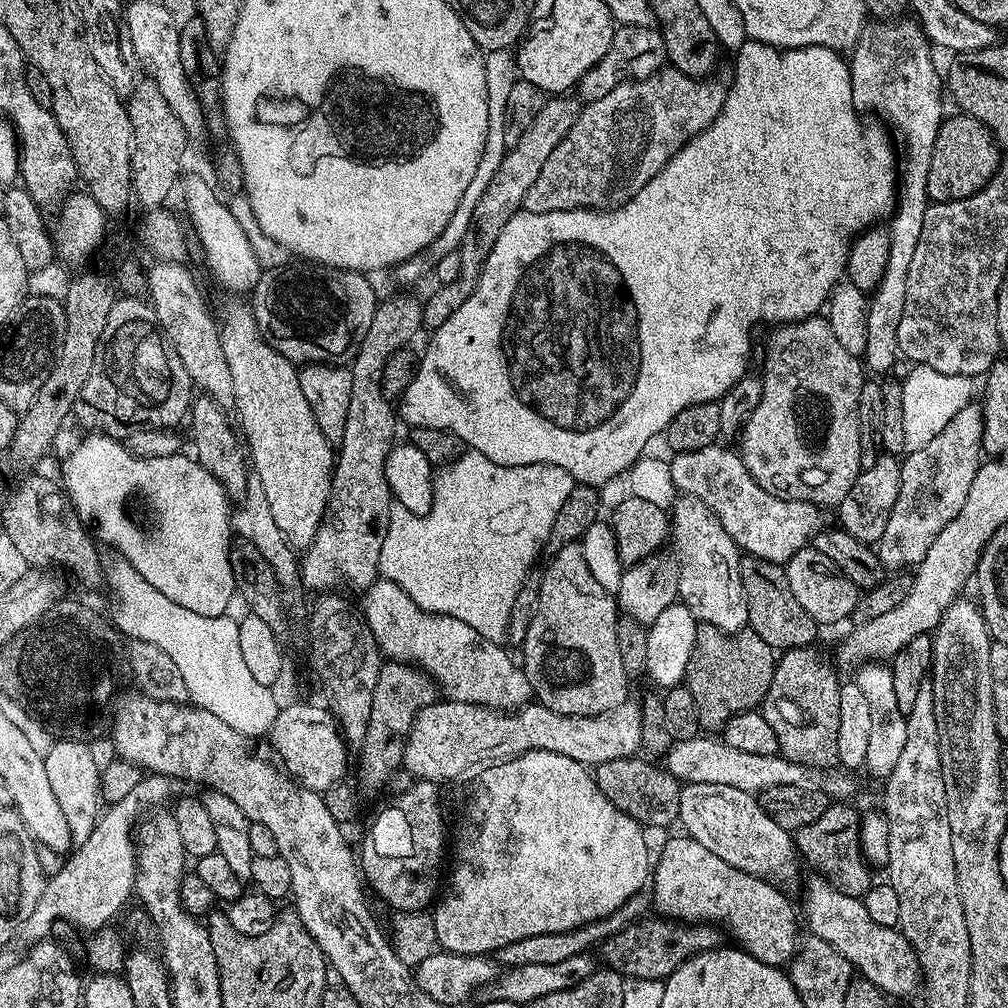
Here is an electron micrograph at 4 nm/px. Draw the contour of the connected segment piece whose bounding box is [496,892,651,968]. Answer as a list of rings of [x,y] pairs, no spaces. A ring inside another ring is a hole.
[[[641,892],[638,895],[632,895],[614,914],[607,915],[606,918],[596,919],[592,923],[586,923],[572,931],[538,934],[533,937],[522,936],[518,942],[512,942],[509,946],[500,948],[496,958],[506,968],[521,968],[531,963],[549,963],[553,965],[562,962],[563,959],[576,957],[580,953],[599,947],[606,938],[612,937],[619,930],[625,929],[626,926],[642,920],[650,909],[651,897],[647,893]]]

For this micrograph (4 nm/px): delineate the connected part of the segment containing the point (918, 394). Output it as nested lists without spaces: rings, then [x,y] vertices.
[[[924,364],[909,367],[908,377],[902,380],[902,426],[906,430],[906,449],[926,446],[945,428],[946,422],[966,405],[973,403],[973,381],[958,374],[942,374]]]

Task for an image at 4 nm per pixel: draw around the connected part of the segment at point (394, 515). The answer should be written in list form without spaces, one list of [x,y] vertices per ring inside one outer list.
[[[465,450],[453,464],[443,465],[435,473],[433,506],[427,514],[415,516],[397,502],[393,503],[386,542],[382,542],[379,575],[406,590],[422,612],[466,622],[482,638],[503,641],[508,635],[514,598],[518,598],[520,587],[533,571],[532,563],[541,558],[558,510],[573,487],[569,472],[553,464],[502,466],[490,462],[486,454]]]

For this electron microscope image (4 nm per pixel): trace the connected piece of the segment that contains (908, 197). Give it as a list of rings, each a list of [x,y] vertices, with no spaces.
[[[909,18],[897,19],[895,22],[868,22],[865,23],[862,34],[860,35],[859,42],[856,43],[856,47],[850,54],[850,67],[852,70],[852,101],[856,107],[857,112],[861,114],[867,114],[867,112],[885,112],[894,123],[900,124],[900,128],[904,131],[904,160],[902,156],[902,179],[898,184],[898,195],[896,198],[896,207],[887,221],[886,227],[888,229],[888,237],[890,238],[890,258],[886,262],[886,274],[882,274],[882,282],[878,282],[876,289],[870,293],[870,299],[868,302],[868,317],[866,318],[866,350],[863,354],[863,359],[868,360],[867,367],[873,368],[876,372],[888,372],[896,364],[896,356],[901,355],[900,347],[898,346],[898,322],[902,322],[902,306],[906,306],[906,278],[910,274],[910,261],[914,259],[914,246],[918,246],[918,238],[922,234],[922,218],[926,214],[928,205],[930,203],[928,198],[928,191],[926,190],[926,178],[928,177],[928,171],[930,170],[930,158],[934,154],[934,142],[938,138],[938,130],[940,125],[944,123],[946,119],[946,111],[944,112],[944,100],[940,97],[940,88],[942,92],[942,76],[936,73],[936,64],[932,61],[932,52],[934,53],[933,45],[928,39],[928,35],[924,32],[924,29],[920,26],[915,19]]]

